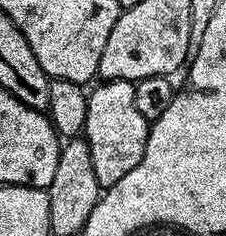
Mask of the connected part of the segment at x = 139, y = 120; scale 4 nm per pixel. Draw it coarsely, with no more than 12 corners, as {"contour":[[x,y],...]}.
{"contour":[[134,82],[88,90],[83,136],[106,190],[139,167],[151,123]]}

